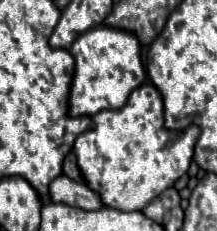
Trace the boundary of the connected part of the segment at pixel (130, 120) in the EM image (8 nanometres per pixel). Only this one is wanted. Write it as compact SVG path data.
M151 83L133 89L121 109L99 111L93 115L93 121L95 129L75 139L73 151L87 177L87 185L101 195L107 207L119 211L139 211L147 201L163 193L163 189L173 187L173 183L187 173L195 141L201 133L197 125L183 131L165 129L161 93Z

